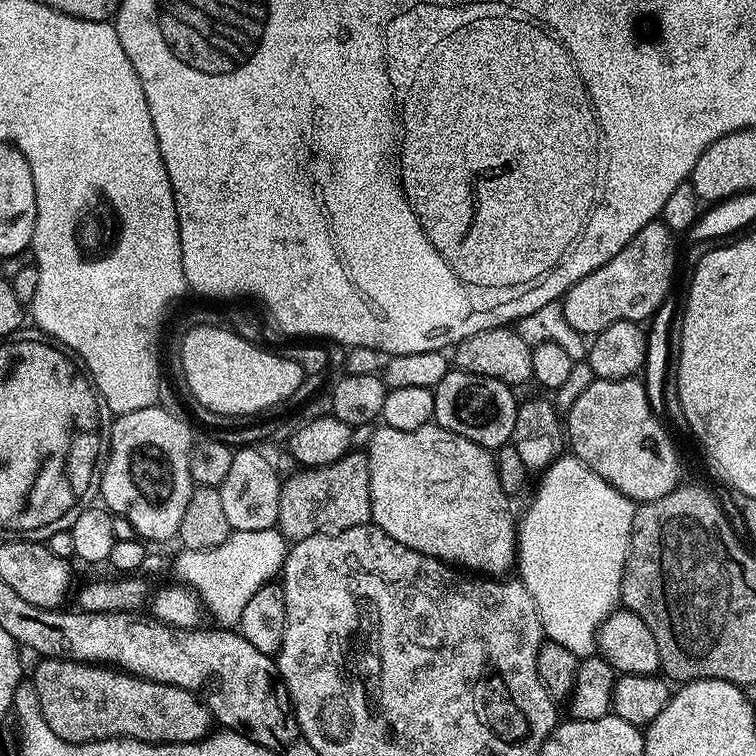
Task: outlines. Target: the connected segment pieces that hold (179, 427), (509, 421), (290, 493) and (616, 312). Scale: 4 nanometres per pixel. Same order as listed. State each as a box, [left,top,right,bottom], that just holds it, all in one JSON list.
[[100,406,194,542],[434,370,518,450],[276,450,371,542],[562,222,676,334]]

